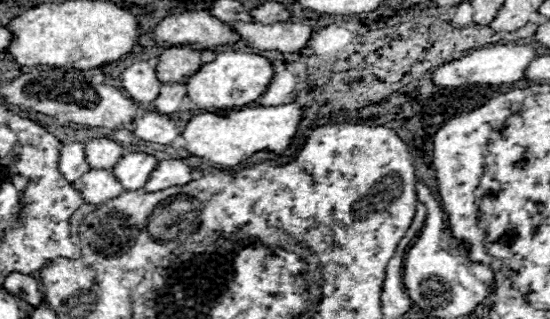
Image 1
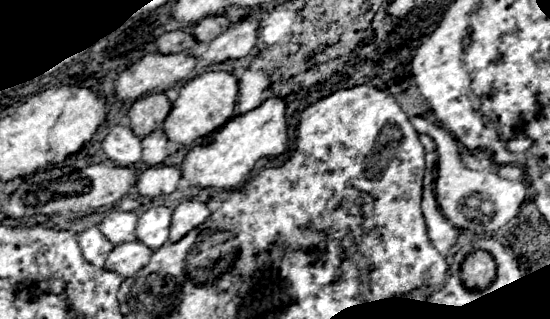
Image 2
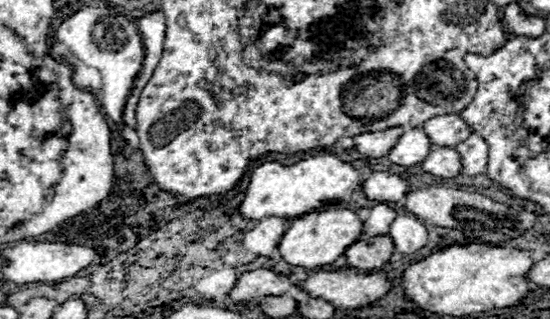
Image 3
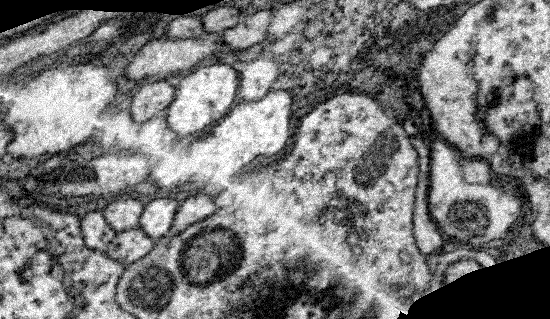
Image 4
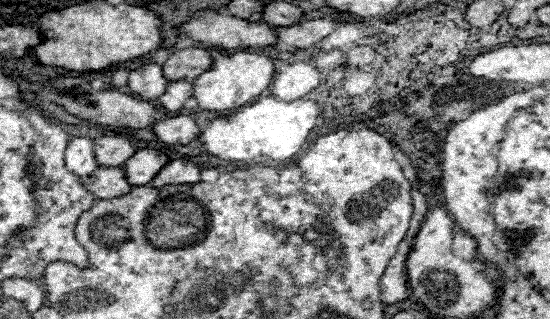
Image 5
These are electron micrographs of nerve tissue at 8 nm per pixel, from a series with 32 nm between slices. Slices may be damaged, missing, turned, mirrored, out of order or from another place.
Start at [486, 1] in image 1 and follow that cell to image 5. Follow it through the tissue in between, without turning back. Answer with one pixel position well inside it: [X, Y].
[483, 12]

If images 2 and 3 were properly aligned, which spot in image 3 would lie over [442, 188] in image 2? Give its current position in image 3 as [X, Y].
[134, 66]

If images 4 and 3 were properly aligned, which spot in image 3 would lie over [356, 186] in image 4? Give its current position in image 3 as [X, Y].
[203, 103]

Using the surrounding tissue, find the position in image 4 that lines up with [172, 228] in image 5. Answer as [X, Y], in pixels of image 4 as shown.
[209, 263]

